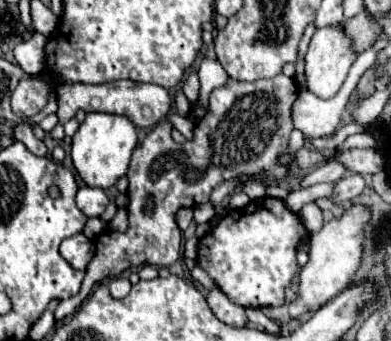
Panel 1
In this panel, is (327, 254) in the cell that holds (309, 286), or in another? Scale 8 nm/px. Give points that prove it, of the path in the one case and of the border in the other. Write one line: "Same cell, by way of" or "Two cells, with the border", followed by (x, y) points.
Same cell, by way of (314, 269)

